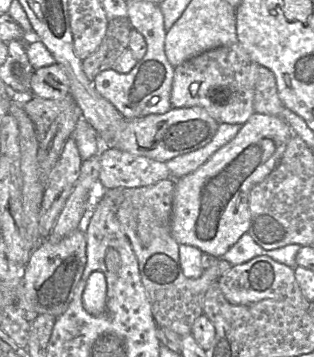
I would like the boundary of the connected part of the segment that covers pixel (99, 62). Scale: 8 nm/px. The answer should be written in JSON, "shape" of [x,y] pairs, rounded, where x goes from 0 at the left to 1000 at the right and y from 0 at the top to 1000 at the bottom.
{"shape":[[[408,48],[344,59],[338,95],[309,140],[261,168],[264,199],[290,227],[331,196],[354,193],[385,151],[408,137],[417,67]]]}

